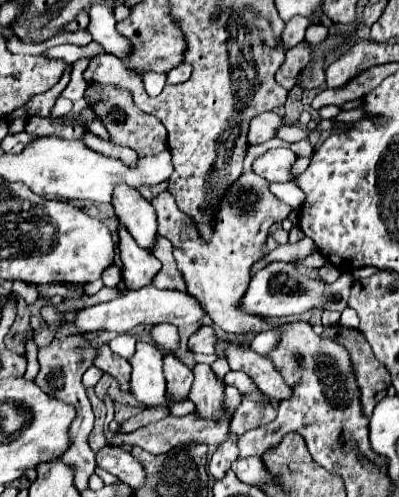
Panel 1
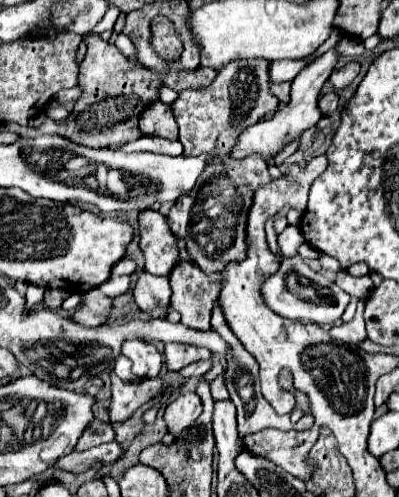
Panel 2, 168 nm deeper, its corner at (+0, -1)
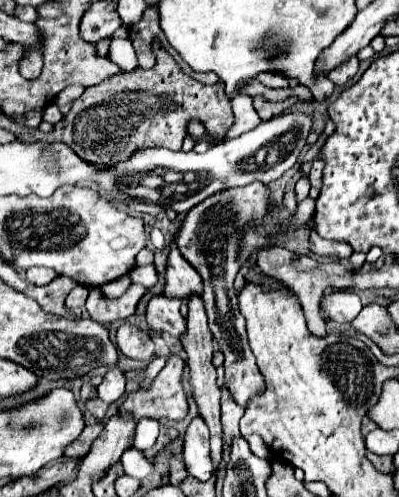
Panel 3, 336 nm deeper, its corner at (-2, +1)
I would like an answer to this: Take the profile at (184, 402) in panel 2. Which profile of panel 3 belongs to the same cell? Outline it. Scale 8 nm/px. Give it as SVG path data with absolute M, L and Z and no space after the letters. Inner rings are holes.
M201 415L195 417L185 431L183 461L187 471L199 481L207 481L213 473L213 463L209 455L209 431Z

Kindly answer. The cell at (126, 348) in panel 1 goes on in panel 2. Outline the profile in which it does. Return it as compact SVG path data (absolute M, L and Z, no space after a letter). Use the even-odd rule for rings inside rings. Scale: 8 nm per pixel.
M119 355L117 359L115 359L115 375L121 379L121 381L125 381L125 383L139 383L141 381L141 377L137 377L133 371L131 371L131 361L127 361L127 357L123 357L123 355Z

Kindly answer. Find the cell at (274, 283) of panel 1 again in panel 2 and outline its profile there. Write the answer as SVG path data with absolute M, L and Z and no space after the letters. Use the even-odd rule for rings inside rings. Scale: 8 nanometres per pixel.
M299 255L281 261L281 269L271 279L267 279L263 283L263 297L265 297L267 305L271 309L275 309L275 313L279 313L279 315L283 315L287 319L299 319L299 321L305 321L305 323L311 321L311 323L317 323L317 325L333 325L343 315L343 311L349 305L351 297L343 289L339 289L335 283L331 283L331 281L327 281L327 295L331 297L331 301L325 301L325 293L323 291L319 291L319 301L309 301L309 299L303 299L299 295L293 295L289 291L289 287L287 287L287 277L289 277L289 273L303 277L303 265L305 263L303 263L303 259Z

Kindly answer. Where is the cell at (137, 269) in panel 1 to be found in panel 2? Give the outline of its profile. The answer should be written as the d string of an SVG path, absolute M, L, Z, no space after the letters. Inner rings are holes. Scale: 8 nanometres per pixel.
M143 271L133 287L133 295L139 311L147 313L151 319L167 319L171 307L171 287L167 277L155 277Z

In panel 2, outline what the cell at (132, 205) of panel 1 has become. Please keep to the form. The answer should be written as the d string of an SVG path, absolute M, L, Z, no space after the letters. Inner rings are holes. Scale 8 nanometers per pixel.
M141 211L141 249L145 253L145 269L153 275L169 277L171 271L183 261L175 243L175 235L165 223L165 217L157 211Z

